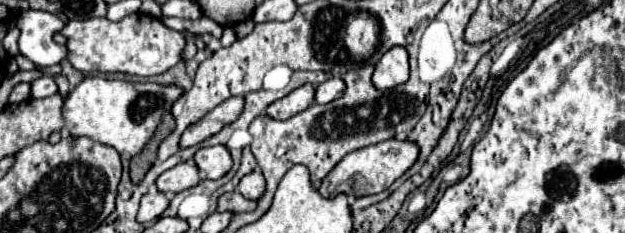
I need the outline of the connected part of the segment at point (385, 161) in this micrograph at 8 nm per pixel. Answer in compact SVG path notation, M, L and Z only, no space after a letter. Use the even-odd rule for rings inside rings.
M387 139L363 149L357 149L349 155L345 155L333 171L323 179L323 185L319 187L323 197L335 197L339 193L345 195L355 195L355 197L365 197L365 195L375 195L393 185L395 179L399 179L405 171L411 169L411 165L419 157L419 145L413 141L399 141L399 139Z

